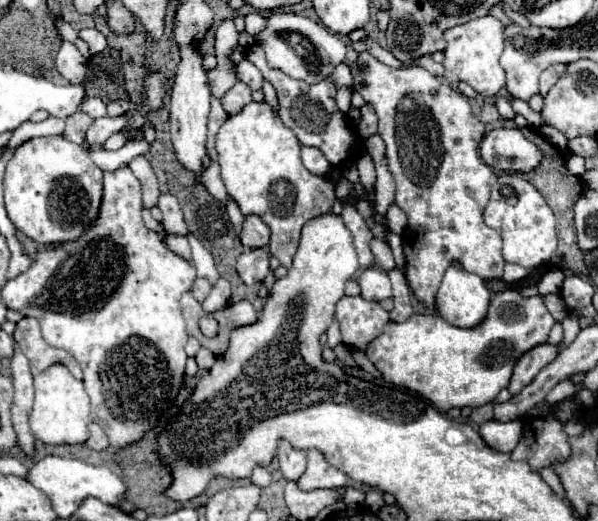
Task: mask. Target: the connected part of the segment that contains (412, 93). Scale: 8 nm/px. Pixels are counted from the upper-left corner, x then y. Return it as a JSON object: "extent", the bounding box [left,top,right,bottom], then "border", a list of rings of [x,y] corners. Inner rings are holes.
{"extent":[350,51,502,309],"border":[[[366,51],[358,55],[350,69],[354,77],[354,91],[358,91],[378,115],[378,135],[386,143],[388,169],[396,181],[396,205],[408,217],[408,225],[402,235],[406,257],[404,269],[406,283],[414,291],[416,299],[426,309],[436,309],[438,285],[444,271],[454,263],[460,263],[468,273],[476,273],[482,279],[502,279],[502,237],[482,219],[496,175],[478,153],[484,137],[484,125],[474,117],[466,97],[454,91],[448,83],[440,83],[438,77],[430,75],[424,67],[416,65],[408,69],[392,69]]]}

